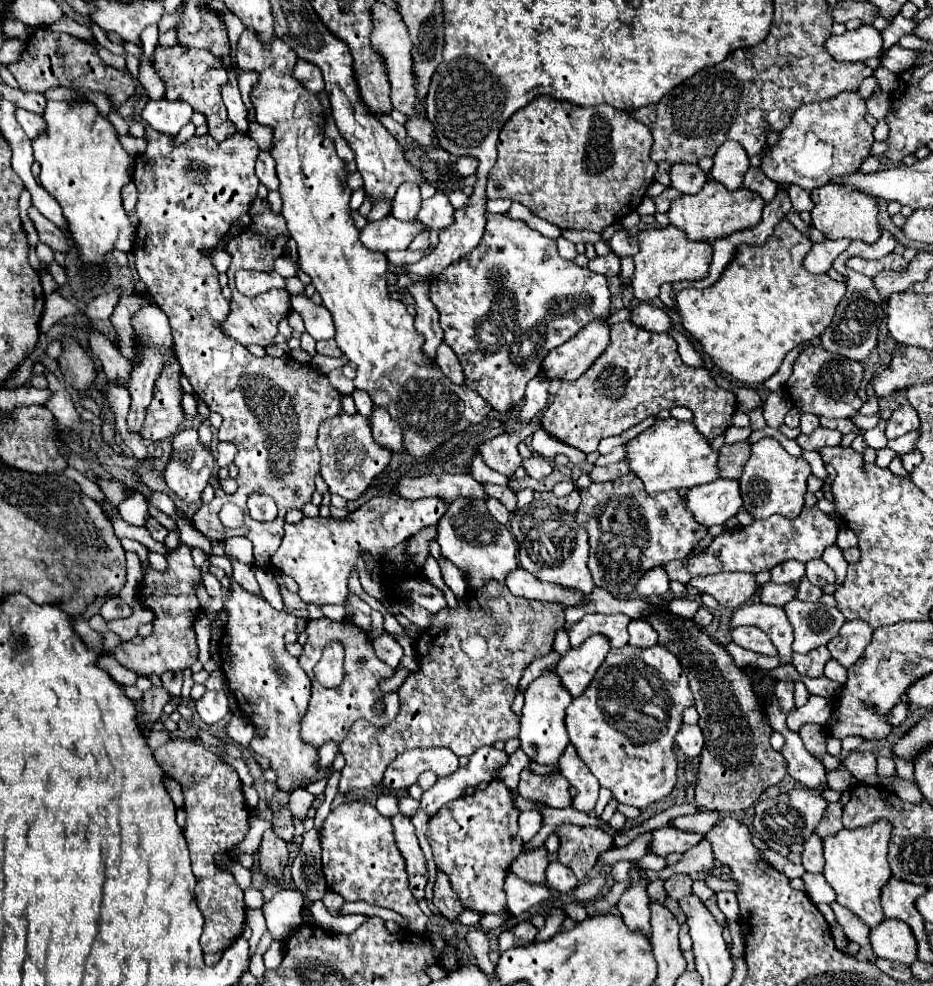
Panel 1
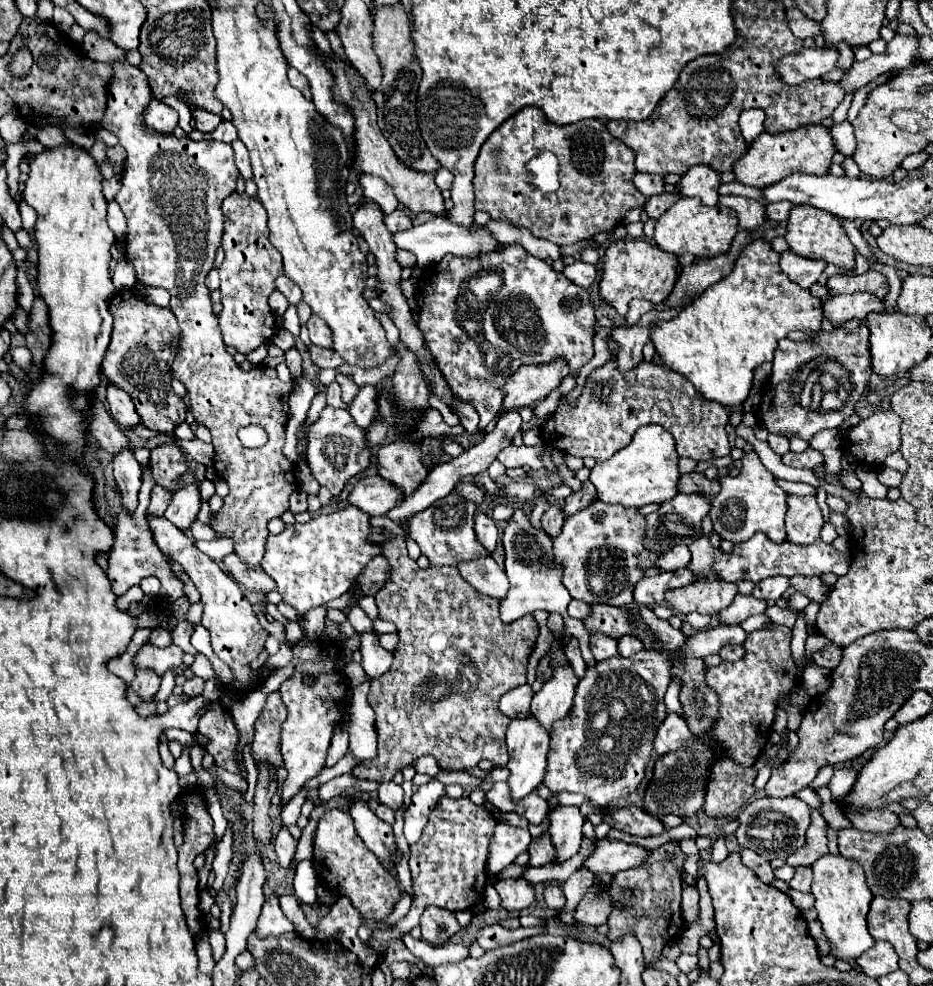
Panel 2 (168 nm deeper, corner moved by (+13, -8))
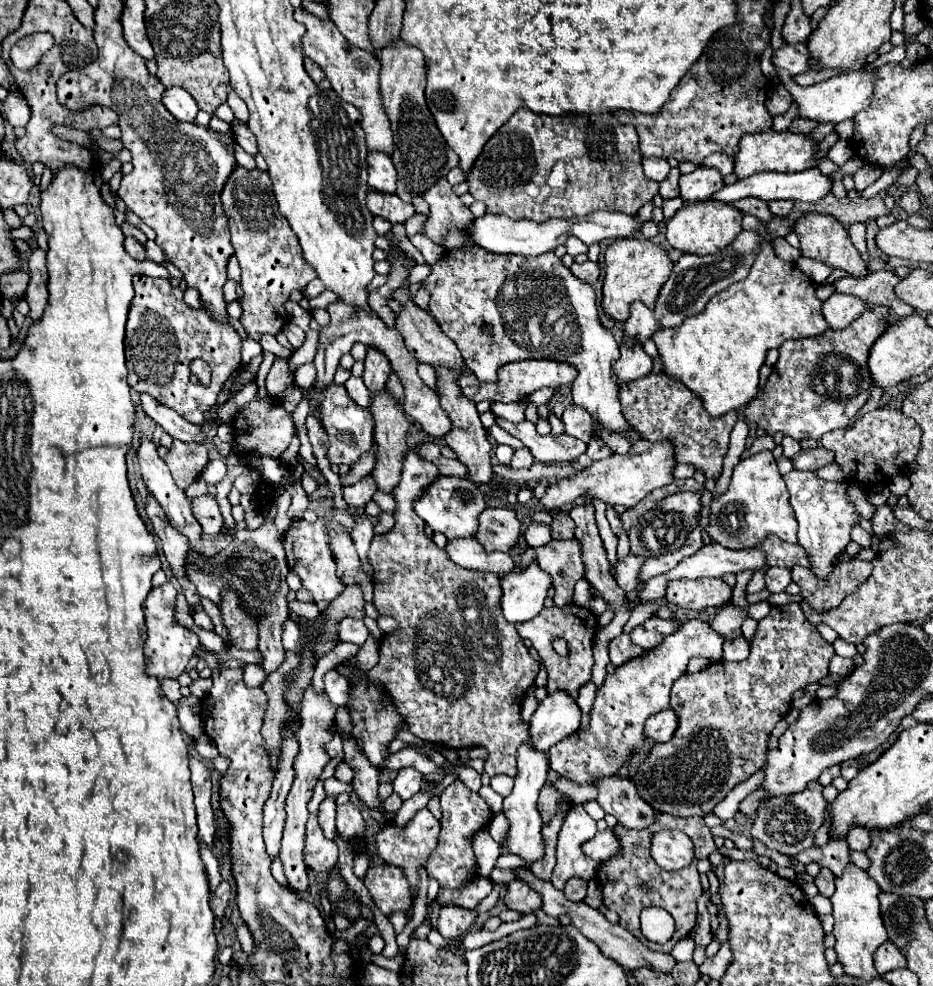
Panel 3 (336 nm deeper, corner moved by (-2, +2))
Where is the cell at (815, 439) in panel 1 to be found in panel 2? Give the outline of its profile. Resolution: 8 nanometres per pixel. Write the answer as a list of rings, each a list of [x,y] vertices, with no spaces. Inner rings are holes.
[[[807,448],[805,452],[787,452],[783,454],[783,464],[793,466],[793,468],[809,468],[813,470],[815,466],[819,466],[823,462],[823,454],[819,450]]]

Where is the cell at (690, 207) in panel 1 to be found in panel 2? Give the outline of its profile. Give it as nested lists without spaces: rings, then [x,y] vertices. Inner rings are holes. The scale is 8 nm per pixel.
[[[679,198],[673,208],[669,208],[655,226],[655,242],[661,250],[683,256],[683,254],[693,254],[697,258],[701,256],[717,256],[729,250],[735,234],[737,234],[737,214],[729,210],[727,206],[701,206],[697,198]]]

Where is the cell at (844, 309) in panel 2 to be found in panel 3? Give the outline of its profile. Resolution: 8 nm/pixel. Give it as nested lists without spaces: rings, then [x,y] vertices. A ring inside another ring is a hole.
[[[832,294],[822,304],[822,316],[832,330],[844,330],[864,310],[866,310],[866,304],[860,298],[848,296],[848,294]]]

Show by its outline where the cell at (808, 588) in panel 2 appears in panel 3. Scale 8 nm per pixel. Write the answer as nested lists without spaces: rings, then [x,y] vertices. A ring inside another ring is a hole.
[[[848,560],[838,562],[828,578],[820,580],[808,568],[792,568],[792,582],[800,586],[800,594],[804,602],[818,612],[828,612],[836,608],[848,594],[856,592],[864,580],[872,574],[872,562],[864,560]]]

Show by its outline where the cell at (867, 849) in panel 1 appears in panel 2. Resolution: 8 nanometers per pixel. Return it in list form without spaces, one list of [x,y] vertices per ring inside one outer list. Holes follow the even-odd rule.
[[[825,854],[811,868],[813,868],[811,894],[815,896],[815,910],[819,914],[819,922],[823,924],[825,936],[833,944],[833,956],[859,958],[875,942],[867,930],[867,912],[873,894],[865,882],[865,870],[861,870],[857,862],[841,858],[839,854],[837,856]]]

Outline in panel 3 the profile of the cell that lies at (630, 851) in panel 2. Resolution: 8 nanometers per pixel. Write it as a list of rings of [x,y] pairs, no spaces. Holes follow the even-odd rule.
[[[608,828],[604,832],[596,832],[596,836],[588,842],[582,844],[584,854],[592,860],[596,860],[596,864],[606,862],[610,856],[614,856],[620,850],[620,842],[616,840],[614,832]]]

